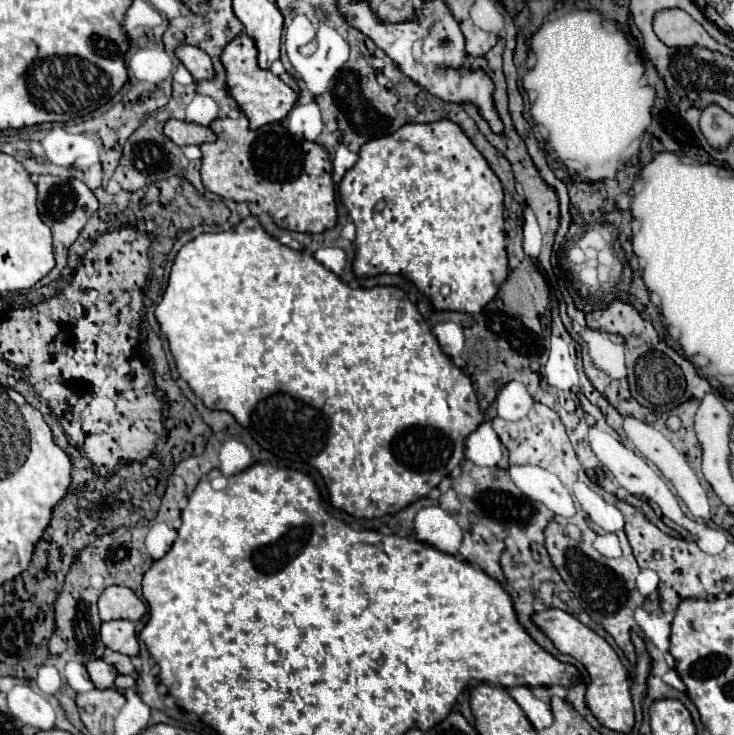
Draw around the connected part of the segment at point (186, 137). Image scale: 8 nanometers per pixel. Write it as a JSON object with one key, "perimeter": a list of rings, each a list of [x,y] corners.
{"perimeter":[[[168,120],[164,124],[164,134],[178,146],[188,146],[188,144],[200,146],[204,142],[216,140],[216,134],[210,128],[192,122],[182,122],[182,120]]]}

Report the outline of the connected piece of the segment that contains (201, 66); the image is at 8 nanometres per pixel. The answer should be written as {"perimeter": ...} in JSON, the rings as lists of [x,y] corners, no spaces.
{"perimeter":[[[188,44],[178,46],[176,48],[176,58],[188,68],[188,72],[196,80],[210,80],[212,74],[214,74],[212,60],[208,58],[208,54],[204,54],[204,50],[200,50],[196,46],[188,46]]]}

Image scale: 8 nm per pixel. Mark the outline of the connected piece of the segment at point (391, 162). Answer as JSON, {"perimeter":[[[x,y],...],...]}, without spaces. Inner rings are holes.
{"perimeter":[[[440,120],[440,122],[430,122],[430,124],[408,124],[390,136],[366,142],[360,148],[358,156],[360,156],[358,162],[348,170],[348,174],[344,174],[344,178],[338,186],[340,200],[348,208],[348,214],[356,226],[356,242],[354,242],[356,256],[352,262],[354,276],[360,278],[360,276],[376,276],[376,274],[400,274],[416,284],[416,288],[432,302],[434,310],[476,314],[490,300],[494,300],[494,296],[498,294],[498,288],[502,286],[502,282],[508,276],[508,260],[506,260],[506,246],[504,246],[504,192],[502,192],[502,184],[496,178],[496,174],[492,174],[492,168],[488,166],[484,156],[476,150],[476,146],[472,146],[468,136],[460,130],[460,126],[456,126],[450,120]],[[378,202],[384,202],[384,208],[380,212],[374,212]],[[442,286],[450,286],[448,296],[444,296],[440,292]]]}

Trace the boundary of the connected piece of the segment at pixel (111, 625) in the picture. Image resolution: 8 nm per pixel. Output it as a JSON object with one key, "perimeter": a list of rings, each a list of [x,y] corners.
{"perimeter":[[[112,620],[112,622],[102,622],[100,636],[106,648],[126,654],[126,656],[138,656],[138,638],[134,624],[130,620]]]}

